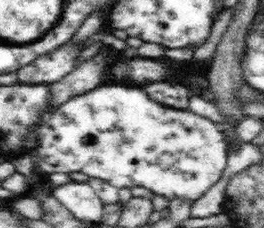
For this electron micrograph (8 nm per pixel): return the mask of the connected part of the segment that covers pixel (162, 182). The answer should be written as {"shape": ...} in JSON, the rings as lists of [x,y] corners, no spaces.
{"shape":[[[103,85],[103,87],[97,87],[97,89],[93,89],[93,91],[89,91],[83,95],[72,97],[70,101],[56,107],[55,113],[51,113],[51,117],[47,118],[47,121],[43,121],[40,131],[41,137],[39,139],[41,139],[41,145],[37,145],[39,147],[37,153],[41,155],[41,159],[39,159],[41,167],[38,167],[38,169],[43,169],[43,171],[40,171],[43,175],[57,172],[70,174],[81,171],[81,173],[85,173],[89,177],[104,179],[118,188],[141,186],[151,190],[153,194],[165,196],[170,200],[173,198],[197,199],[201,197],[220,178],[227,161],[226,141],[218,123],[210,119],[205,119],[205,117],[201,117],[189,110],[181,111],[163,107],[163,105],[155,103],[145,91],[141,91],[141,89],[129,89],[129,87],[121,87],[121,85]]]}

